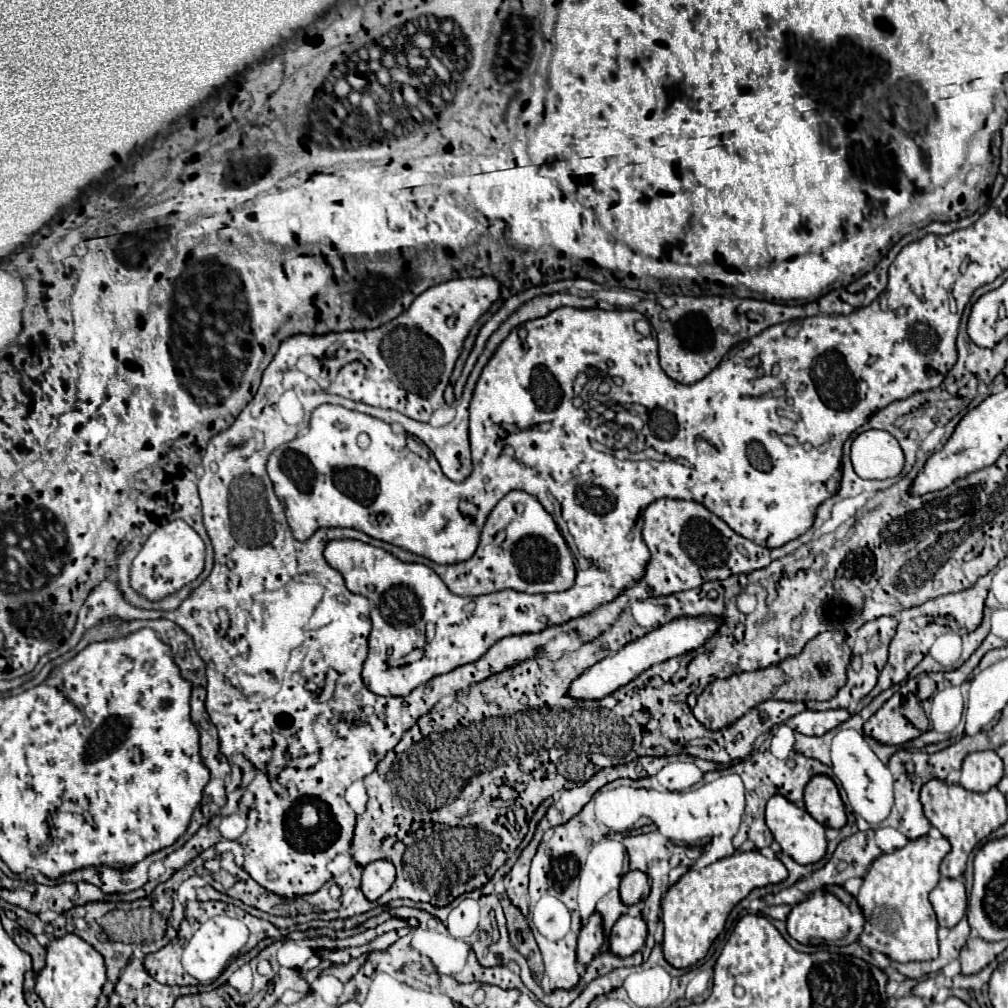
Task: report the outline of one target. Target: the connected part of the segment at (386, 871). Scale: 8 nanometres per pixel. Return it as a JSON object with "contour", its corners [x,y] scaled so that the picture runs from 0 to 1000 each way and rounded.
{"contour":[[[383,853],[367,855],[359,865],[357,883],[367,895],[371,895],[391,877],[391,871],[393,871],[393,863],[387,855],[383,855]]]}

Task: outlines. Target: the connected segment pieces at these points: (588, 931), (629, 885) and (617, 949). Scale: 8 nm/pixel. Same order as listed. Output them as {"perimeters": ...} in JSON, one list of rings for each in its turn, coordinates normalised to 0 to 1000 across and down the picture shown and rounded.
{"perimeters":[[[[587,907],[583,917],[575,923],[575,929],[573,929],[573,942],[571,942],[573,954],[579,958],[585,956],[585,952],[593,946],[597,935],[599,935],[597,911],[595,911],[595,907]]],[[[623,865],[617,869],[617,875],[615,875],[615,893],[617,897],[621,899],[627,899],[627,897],[633,897],[635,893],[639,893],[645,885],[645,875],[643,875],[643,869],[639,865]]],[[[619,907],[605,925],[605,944],[611,948],[627,948],[641,935],[641,915],[635,909]]]]}

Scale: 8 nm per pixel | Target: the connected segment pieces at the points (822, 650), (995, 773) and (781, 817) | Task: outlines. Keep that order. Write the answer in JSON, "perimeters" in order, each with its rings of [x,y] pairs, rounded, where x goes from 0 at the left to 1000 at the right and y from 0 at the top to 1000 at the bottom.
{"perimeters":[[[[815,627],[806,633],[788,653],[780,653],[774,659],[758,665],[736,667],[718,675],[708,675],[692,690],[692,698],[687,706],[690,714],[702,724],[716,724],[760,694],[823,694],[839,679],[839,663],[843,659],[843,649],[845,647],[839,641],[837,629]]],[[[986,744],[964,746],[954,758],[952,780],[964,786],[980,786],[994,774],[996,758]]],[[[770,788],[760,798],[760,817],[768,827],[768,833],[774,837],[776,845],[788,851],[792,857],[808,857],[819,847],[819,829],[817,819],[812,817],[798,802],[788,800],[778,790]]]]}

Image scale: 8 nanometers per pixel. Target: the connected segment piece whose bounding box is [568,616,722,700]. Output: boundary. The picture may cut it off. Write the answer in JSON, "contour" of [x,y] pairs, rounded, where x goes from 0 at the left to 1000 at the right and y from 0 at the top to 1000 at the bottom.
{"contour":[[[675,611],[665,617],[659,617],[653,623],[639,629],[637,633],[623,637],[611,649],[605,649],[599,655],[591,657],[587,663],[583,663],[577,671],[573,671],[565,679],[563,690],[569,694],[597,694],[597,692],[605,690],[605,687],[609,687],[609,685],[621,681],[625,675],[633,673],[645,661],[694,643],[704,631],[708,631],[708,627],[712,627],[714,619],[716,619],[716,615],[708,613],[708,611]]]}

